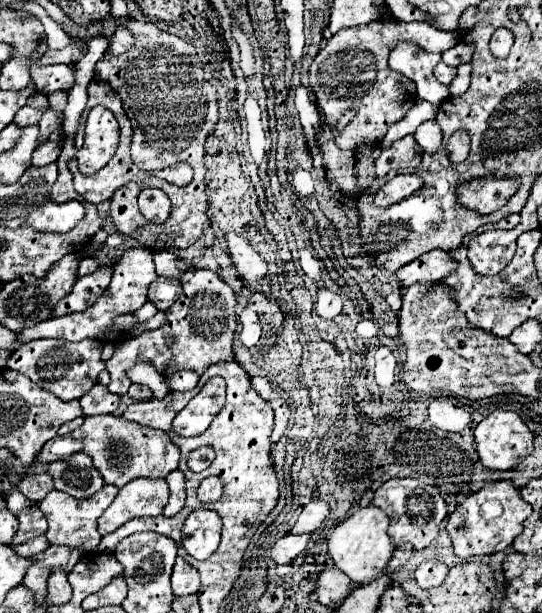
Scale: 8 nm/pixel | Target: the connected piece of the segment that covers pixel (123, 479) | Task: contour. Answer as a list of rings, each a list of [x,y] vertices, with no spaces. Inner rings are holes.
[[[113,414],[85,418],[81,430],[75,434],[55,436],[45,444],[37,460],[49,464],[59,460],[59,456],[71,456],[81,450],[93,460],[93,466],[101,472],[105,484],[113,484],[117,488],[123,488],[135,478],[167,478],[167,474],[173,472],[179,464],[179,448],[163,430],[143,428]]]

